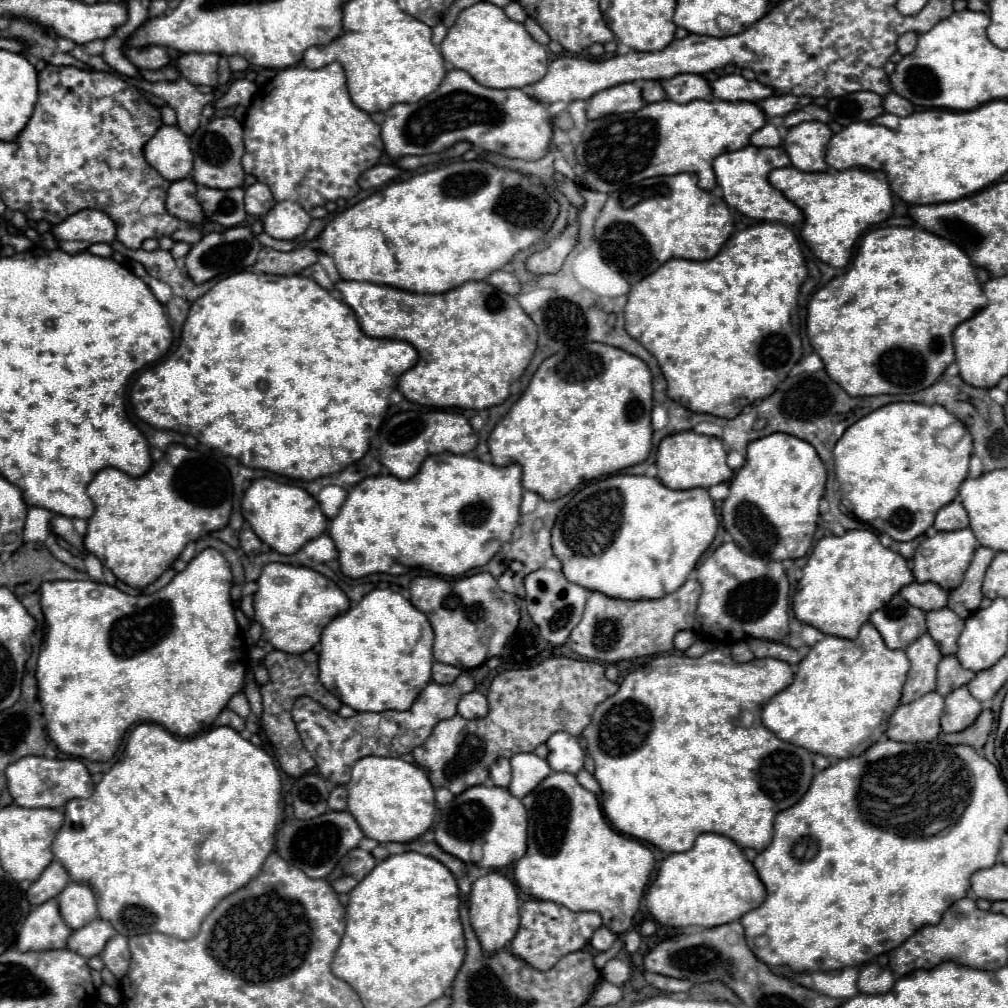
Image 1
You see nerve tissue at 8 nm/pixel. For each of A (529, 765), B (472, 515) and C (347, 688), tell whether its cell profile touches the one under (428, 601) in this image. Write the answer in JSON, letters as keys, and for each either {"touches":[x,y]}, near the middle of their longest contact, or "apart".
{"A":"apart","B":{"touches":[445,577]},"C":{"touches":[419,609]}}

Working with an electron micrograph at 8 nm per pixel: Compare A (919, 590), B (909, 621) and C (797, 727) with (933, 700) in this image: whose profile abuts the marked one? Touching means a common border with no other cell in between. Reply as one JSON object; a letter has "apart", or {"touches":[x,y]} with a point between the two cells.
{"A":"apart","B":"apart","C":{"touches":[892,714]}}

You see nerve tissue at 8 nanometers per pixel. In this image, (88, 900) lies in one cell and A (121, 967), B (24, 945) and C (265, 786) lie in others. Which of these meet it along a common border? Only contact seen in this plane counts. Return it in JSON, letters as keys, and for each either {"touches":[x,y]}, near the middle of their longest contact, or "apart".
{"A":"apart","B":{"touches":[62,917]},"C":{"touches":[92,891]}}

